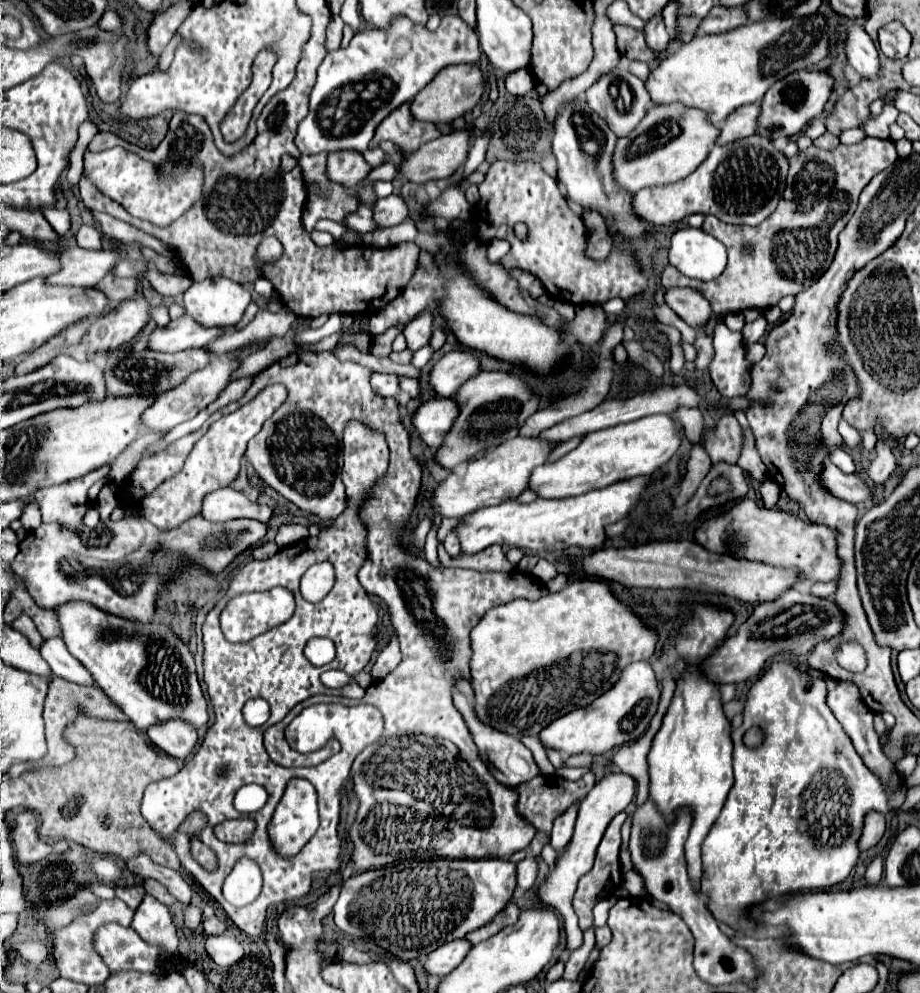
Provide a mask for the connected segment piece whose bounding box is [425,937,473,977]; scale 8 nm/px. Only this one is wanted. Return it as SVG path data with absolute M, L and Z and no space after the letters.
M465 937L463 939L455 939L449 941L445 945L441 945L439 949L435 949L433 953L429 953L427 961L425 961L425 971L429 975L439 975L445 977L449 975L455 967L461 965L461 959L465 959L465 955L473 949L473 943L469 943Z

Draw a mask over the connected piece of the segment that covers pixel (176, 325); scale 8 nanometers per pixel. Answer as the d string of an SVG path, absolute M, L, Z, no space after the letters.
M185 313L173 319L167 327L155 329L149 335L149 347L155 351L167 351L167 353L183 351L189 347L199 349L225 333L227 333L225 327L201 327L201 323L197 323L191 315Z

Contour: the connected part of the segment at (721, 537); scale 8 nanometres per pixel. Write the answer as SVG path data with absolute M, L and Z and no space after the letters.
M751 499L737 501L731 509L717 517L711 515L695 529L693 537L699 545L713 553L763 561L775 567L795 567L803 579L811 581L831 581L841 571L835 537L829 529L819 527L817 523L801 521L799 517L781 509L763 509Z

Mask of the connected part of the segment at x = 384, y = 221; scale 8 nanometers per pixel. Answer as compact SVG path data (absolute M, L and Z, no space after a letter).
M389 195L377 201L373 207L373 213L375 213L375 221L379 223L379 227L395 227L409 217L407 203L403 201L401 195Z

